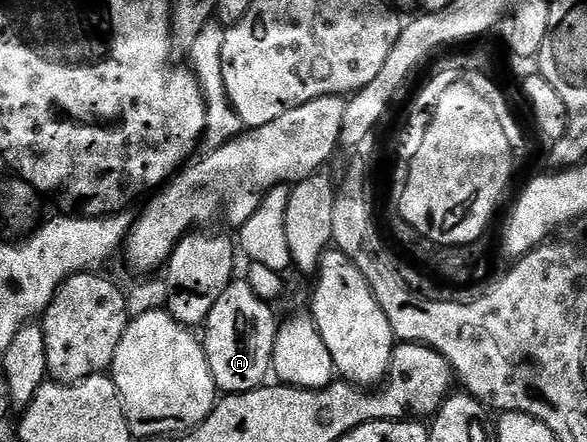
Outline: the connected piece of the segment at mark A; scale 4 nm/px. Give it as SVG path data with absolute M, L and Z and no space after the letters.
M239 282L230 283L225 293L217 297L217 305L213 305L213 313L209 313L201 331L201 342L215 386L229 395L252 391L268 382L273 371L271 358L277 330L272 304L257 294L250 282Z

